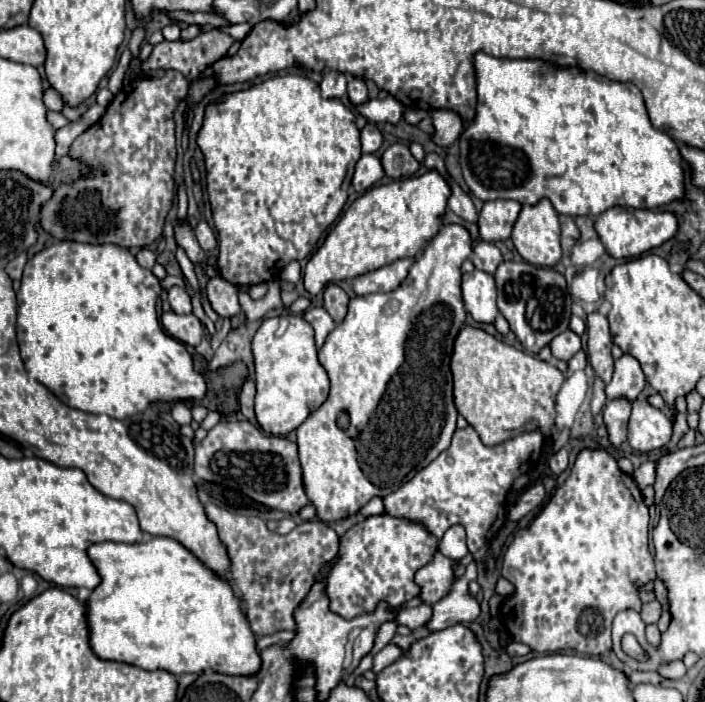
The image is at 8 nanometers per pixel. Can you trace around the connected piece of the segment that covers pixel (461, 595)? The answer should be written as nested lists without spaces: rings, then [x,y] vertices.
[[[473,560],[467,566],[465,574],[455,581],[453,593],[449,593],[449,597],[445,597],[445,599],[437,601],[437,605],[433,605],[433,615],[425,623],[425,627],[429,631],[441,631],[451,625],[477,619],[479,603],[475,601],[475,597],[469,595],[468,589],[469,582],[476,578],[477,563]]]

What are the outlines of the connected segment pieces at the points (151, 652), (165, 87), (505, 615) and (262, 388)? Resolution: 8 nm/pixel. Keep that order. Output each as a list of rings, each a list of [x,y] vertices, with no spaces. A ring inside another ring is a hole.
[[[149,537],[147,541],[141,541],[137,545],[129,545],[129,543],[95,543],[89,547],[89,557],[93,559],[95,567],[99,569],[101,575],[101,585],[97,589],[93,589],[91,597],[87,599],[87,619],[89,619],[89,629],[91,629],[91,647],[93,651],[101,657],[101,659],[111,659],[111,661],[121,661],[121,663],[129,663],[129,665],[137,665],[141,669],[165,669],[173,675],[183,675],[183,673],[203,673],[207,669],[217,671],[217,673],[225,673],[225,675],[245,675],[251,677],[255,673],[259,673],[261,669],[261,655],[257,653],[255,647],[255,635],[251,631],[247,613],[243,611],[243,599],[239,597],[239,593],[235,591],[235,587],[219,577],[215,571],[211,571],[201,559],[197,559],[189,549],[185,549],[179,541],[169,539],[169,537]]]
[[[169,69],[161,79],[135,79],[125,85],[109,103],[105,115],[99,123],[89,127],[83,135],[79,135],[71,145],[71,157],[85,159],[95,171],[91,177],[81,179],[73,185],[61,185],[53,197],[43,205],[39,225],[49,231],[55,239],[73,239],[73,241],[105,241],[121,247],[147,247],[151,245],[163,231],[165,217],[171,209],[171,201],[175,197],[175,123],[173,111],[179,101],[185,99],[189,91],[189,81],[175,69]],[[97,169],[105,169],[107,175],[101,175]]]
[[[583,449],[567,481],[555,489],[535,521],[515,533],[503,557],[501,575],[515,585],[515,593],[501,605],[501,621],[513,639],[539,653],[573,649],[583,655],[601,655],[611,649],[611,621],[623,609],[641,609],[635,587],[653,581],[655,561],[647,547],[649,509],[633,477],[625,475],[605,451]]]
[[[289,315],[289,327],[283,335],[275,335],[279,319],[265,319],[259,331],[253,337],[253,355],[255,355],[255,415],[263,431],[271,435],[287,435],[297,429],[329,395],[329,375],[317,359],[317,347],[313,339],[313,327],[299,315]]]

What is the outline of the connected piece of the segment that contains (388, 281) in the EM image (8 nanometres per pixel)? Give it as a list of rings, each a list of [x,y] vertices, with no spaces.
[[[399,259],[385,267],[379,267],[375,271],[369,271],[365,275],[359,275],[353,279],[353,291],[355,295],[369,295],[377,291],[393,291],[401,281],[405,279],[405,273],[409,271],[409,265],[415,259]]]

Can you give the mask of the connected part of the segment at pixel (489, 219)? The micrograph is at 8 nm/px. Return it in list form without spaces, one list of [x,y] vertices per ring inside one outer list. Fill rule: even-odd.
[[[511,199],[487,201],[479,213],[479,235],[483,241],[505,241],[519,217],[521,203]]]

